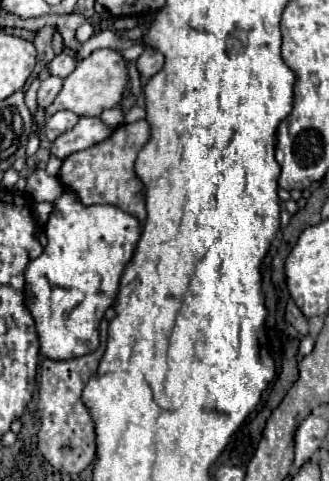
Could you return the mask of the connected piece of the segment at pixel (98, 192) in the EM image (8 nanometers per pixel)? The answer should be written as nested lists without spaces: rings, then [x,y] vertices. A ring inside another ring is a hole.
[[[136,121],[136,123],[124,123],[118,125],[116,131],[102,143],[72,153],[68,159],[64,159],[58,179],[64,187],[72,189],[84,205],[94,205],[94,203],[108,203],[116,205],[128,213],[132,213],[140,223],[146,219],[146,205],[144,205],[144,183],[134,171],[134,161],[138,151],[146,145],[150,137],[150,125],[146,121]]]

